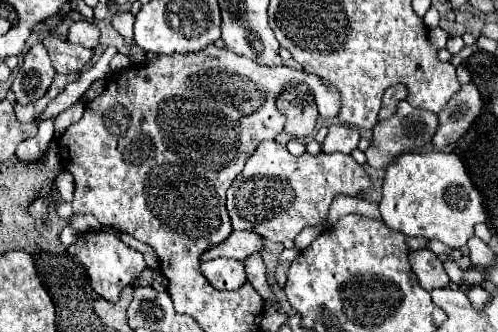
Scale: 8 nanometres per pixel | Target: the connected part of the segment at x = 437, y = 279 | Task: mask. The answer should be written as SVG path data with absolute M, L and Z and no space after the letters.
M418 249L408 253L408 261L412 271L416 273L420 287L426 291L432 291L436 287L444 287L450 283L450 277L446 275L442 261L428 249Z

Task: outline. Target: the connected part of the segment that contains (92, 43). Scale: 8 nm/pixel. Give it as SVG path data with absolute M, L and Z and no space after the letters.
M80 19L80 21L72 23L72 27L68 31L68 41L94 49L94 47L98 47L98 41L100 41L100 29L94 23Z

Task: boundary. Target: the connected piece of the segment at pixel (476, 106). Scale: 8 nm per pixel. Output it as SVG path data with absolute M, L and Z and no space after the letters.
M462 85L460 93L450 99L448 107L438 113L440 131L434 135L434 145L444 147L456 143L464 133L468 133L474 119L480 115L482 99L474 85Z

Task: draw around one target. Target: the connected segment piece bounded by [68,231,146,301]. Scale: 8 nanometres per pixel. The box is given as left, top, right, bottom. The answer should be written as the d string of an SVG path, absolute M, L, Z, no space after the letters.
M104 231L80 233L78 241L74 245L70 245L68 251L72 255L76 255L80 259L80 263L88 269L90 283L92 283L94 291L108 301L116 301L122 287L132 283L146 269L146 263L144 263L144 257L142 257L140 251L122 243L116 235L110 235L110 233L104 233Z

